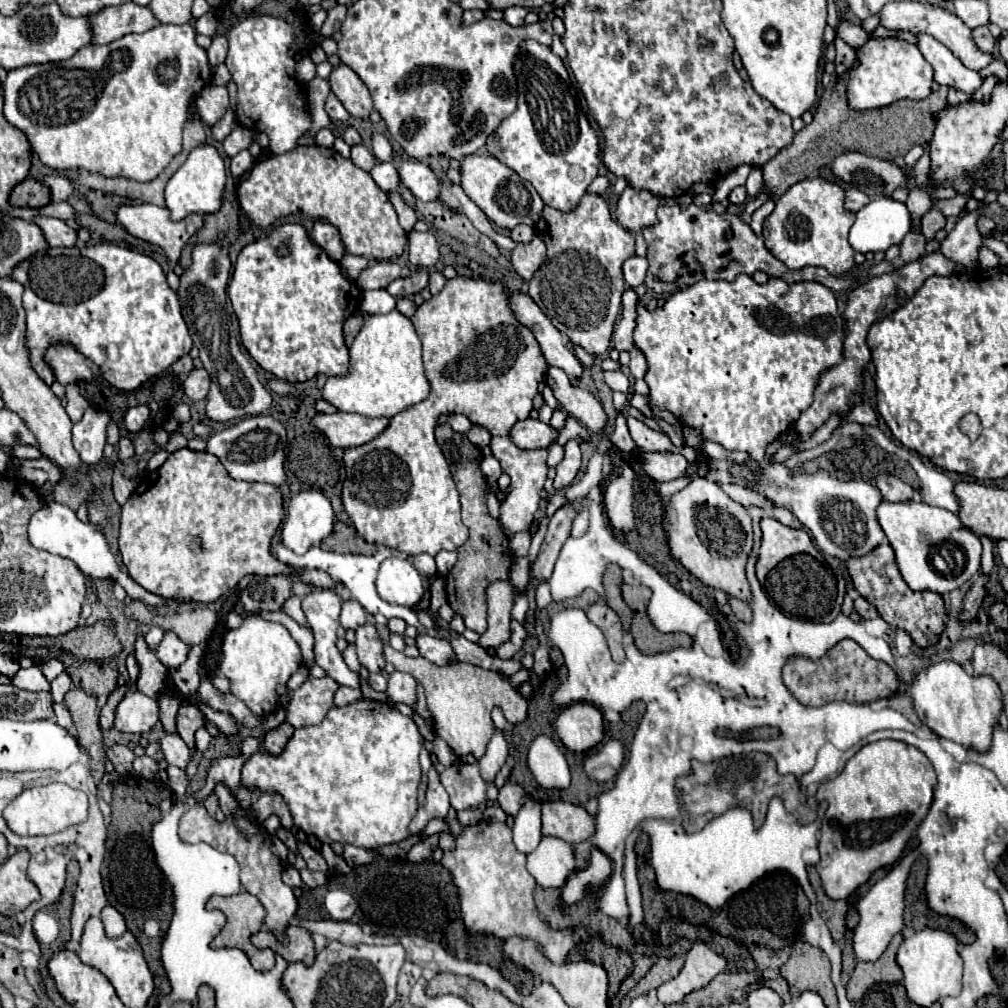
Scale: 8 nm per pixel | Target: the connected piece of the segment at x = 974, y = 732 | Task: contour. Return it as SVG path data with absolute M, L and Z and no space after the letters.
M938 661L916 673L910 685L910 695L920 721L924 721L924 725L938 737L960 743L966 749L988 749L988 743L992 741L992 723L998 723L1002 711L1002 693L990 675L974 677L954 661Z

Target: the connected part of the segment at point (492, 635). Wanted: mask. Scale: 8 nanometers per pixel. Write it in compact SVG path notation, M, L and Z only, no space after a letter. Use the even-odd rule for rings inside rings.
M496 581L488 587L488 629L480 635L478 645L484 649L498 647L510 639L510 609L514 587L510 581Z

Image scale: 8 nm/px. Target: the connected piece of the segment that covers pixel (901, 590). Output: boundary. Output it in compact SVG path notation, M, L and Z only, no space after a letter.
M882 541L878 547L874 547L870 553L862 557L850 557L846 561L846 571L852 577L856 591L878 609L880 617L888 625L908 631L918 647L930 647L938 643L946 625L946 605L940 595L932 591L912 591L904 583L900 569L896 567L894 551L888 541Z

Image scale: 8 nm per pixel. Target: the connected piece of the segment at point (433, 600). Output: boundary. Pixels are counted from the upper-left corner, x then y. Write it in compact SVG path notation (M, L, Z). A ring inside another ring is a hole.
M436 577L430 583L430 611L432 615L436 615L436 611L440 609L440 605L446 603L446 589L444 589L444 581L440 577Z

